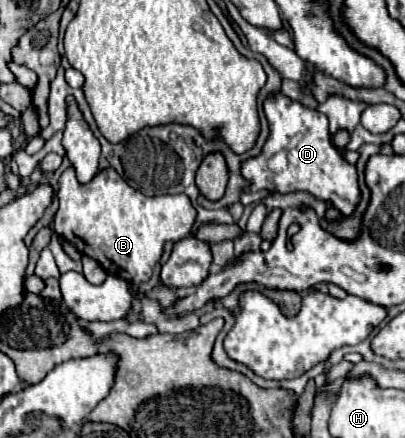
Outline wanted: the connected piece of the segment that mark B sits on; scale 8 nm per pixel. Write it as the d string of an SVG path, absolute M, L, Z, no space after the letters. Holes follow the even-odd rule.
M69 167L59 177L57 197L59 209L55 213L55 231L81 255L89 255L101 263L107 273L135 285L151 279L153 269L161 259L163 245L171 239L185 239L197 215L187 195L145 197L141 191L131 189L113 169L99 171L91 183L83 185L77 181L75 169ZM113 179L117 179L117 197Z

